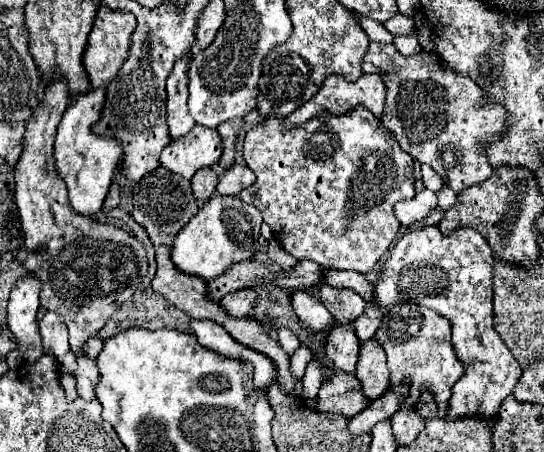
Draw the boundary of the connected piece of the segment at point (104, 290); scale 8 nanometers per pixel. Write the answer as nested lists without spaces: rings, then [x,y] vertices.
[[[54,82],[42,92],[42,100],[40,106],[36,108],[36,116],[26,126],[24,152],[16,164],[16,206],[20,210],[22,232],[26,238],[24,246],[28,252],[24,266],[30,272],[34,272],[42,282],[40,304],[64,316],[70,332],[70,348],[80,354],[82,344],[90,336],[94,336],[126,300],[132,298],[132,294],[140,286],[140,280],[148,272],[148,262],[146,262],[144,246],[128,232],[108,224],[100,224],[88,216],[80,216],[68,204],[64,180],[56,174],[56,164],[54,164],[54,136],[56,136],[56,126],[62,118],[60,114],[66,110],[66,104],[68,104],[68,88],[64,82]]]

